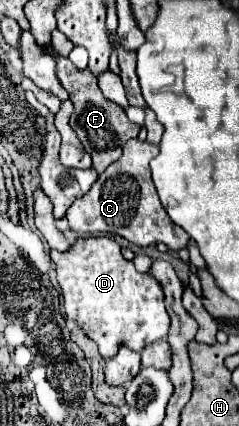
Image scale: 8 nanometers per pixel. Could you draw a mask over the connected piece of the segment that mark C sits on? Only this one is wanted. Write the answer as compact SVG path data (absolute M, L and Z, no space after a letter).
M130 140L122 146L122 158L114 162L104 174L98 176L86 196L72 202L66 212L66 220L74 232L84 234L118 234L136 246L152 246L164 242L170 250L180 250L188 244L188 234L170 222L166 210L162 210L156 186L150 176L150 160L158 154L158 146Z

